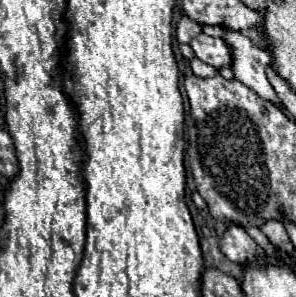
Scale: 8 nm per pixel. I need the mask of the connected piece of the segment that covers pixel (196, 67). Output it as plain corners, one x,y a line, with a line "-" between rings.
193,58
190,61
190,67
196,76
202,76
202,78
208,78
208,76
216,76
216,74
218,74
218,68
214,68
214,66
210,66
210,64
204,64
204,62
198,60
198,58

